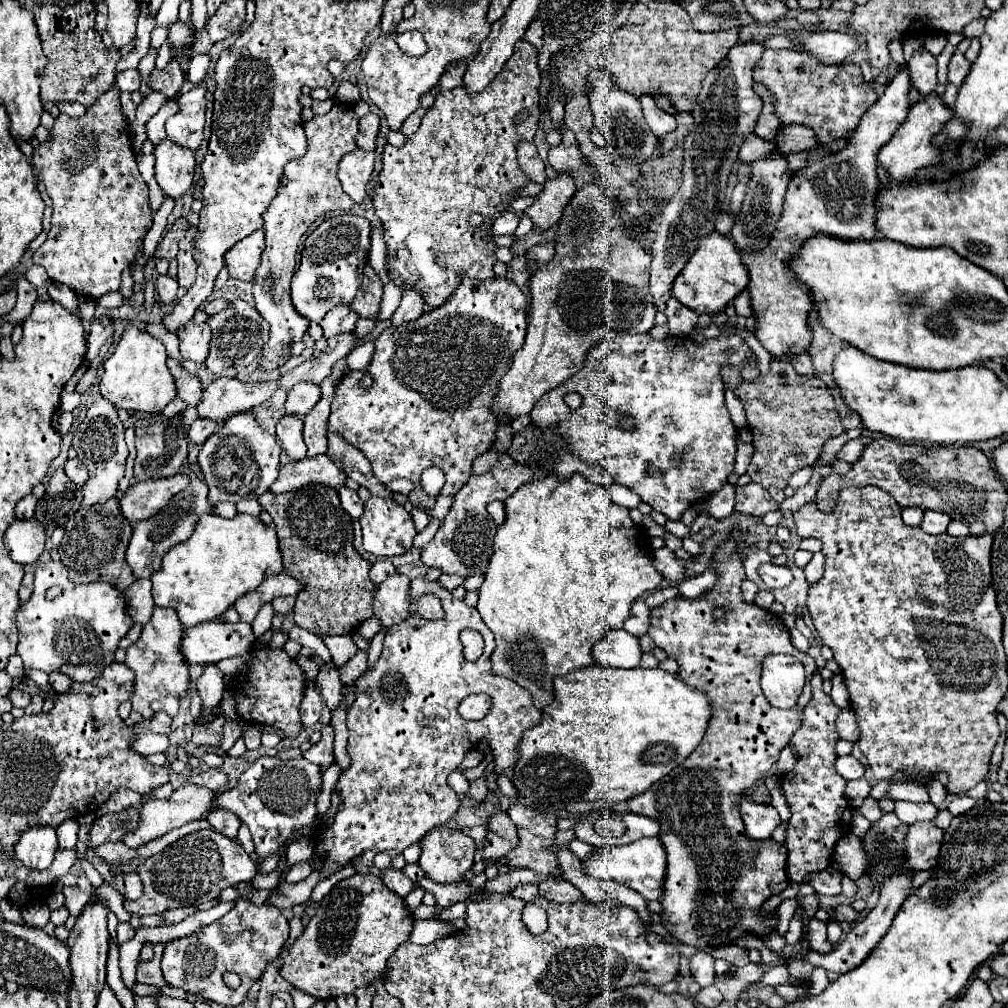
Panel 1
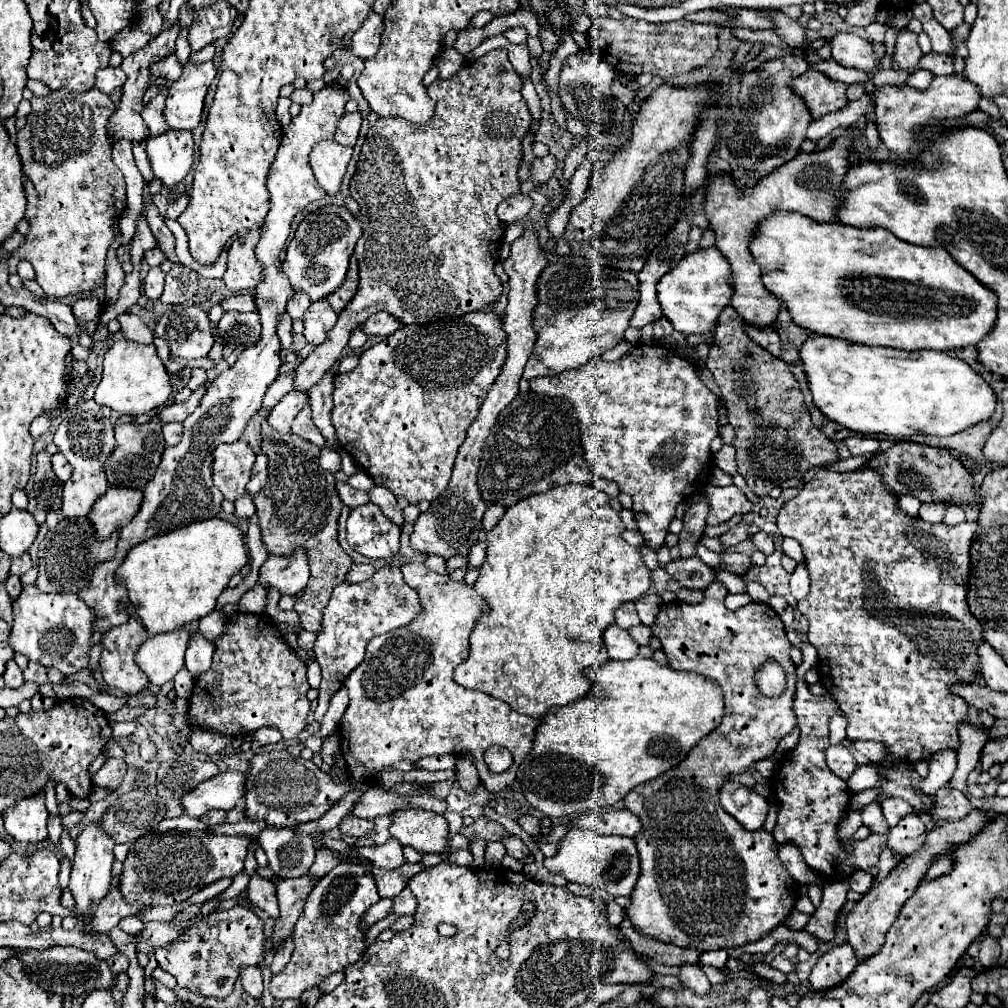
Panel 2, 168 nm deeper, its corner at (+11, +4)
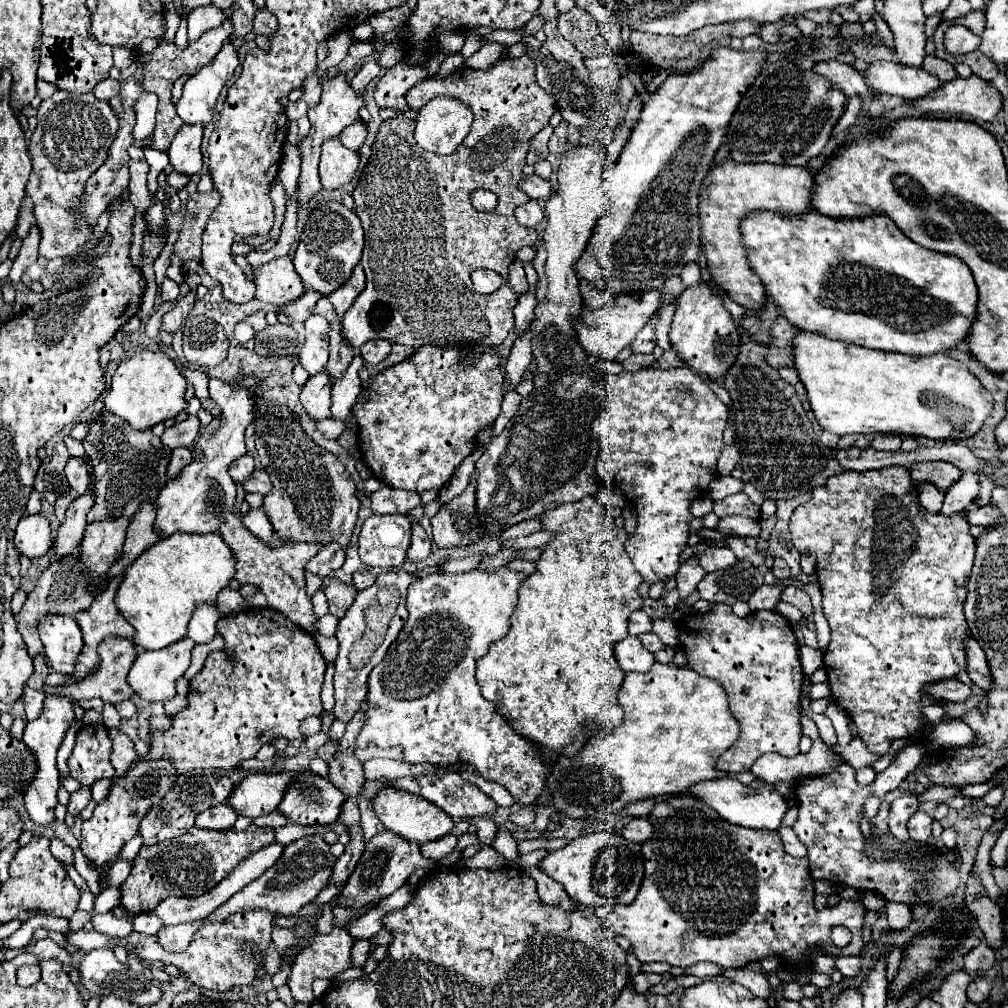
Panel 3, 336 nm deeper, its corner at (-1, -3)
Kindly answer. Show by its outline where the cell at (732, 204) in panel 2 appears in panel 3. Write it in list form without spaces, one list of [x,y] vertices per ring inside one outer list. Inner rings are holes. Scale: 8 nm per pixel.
[[[724,160],[712,166],[700,188],[700,228],[702,250],[708,262],[712,282],[744,308],[760,308],[764,302],[764,284],[748,266],[740,236],[740,220],[752,210],[772,210],[778,214],[804,214],[810,210],[814,176],[806,168],[784,164],[752,164]]]

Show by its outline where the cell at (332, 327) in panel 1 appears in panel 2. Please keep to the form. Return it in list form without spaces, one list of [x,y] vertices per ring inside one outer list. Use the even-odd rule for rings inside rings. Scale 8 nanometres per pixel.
[[[316,301],[312,303],[304,313],[304,337],[308,343],[320,345],[326,341],[328,331],[336,325],[338,313],[332,311],[328,301]]]

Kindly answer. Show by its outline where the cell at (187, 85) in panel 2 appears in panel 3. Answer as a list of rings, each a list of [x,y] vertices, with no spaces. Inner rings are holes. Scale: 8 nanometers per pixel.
[[[224,42],[216,58],[184,84],[182,98],[176,104],[178,116],[186,124],[208,124],[214,116],[214,106],[226,80],[238,66],[238,52],[230,42]]]

